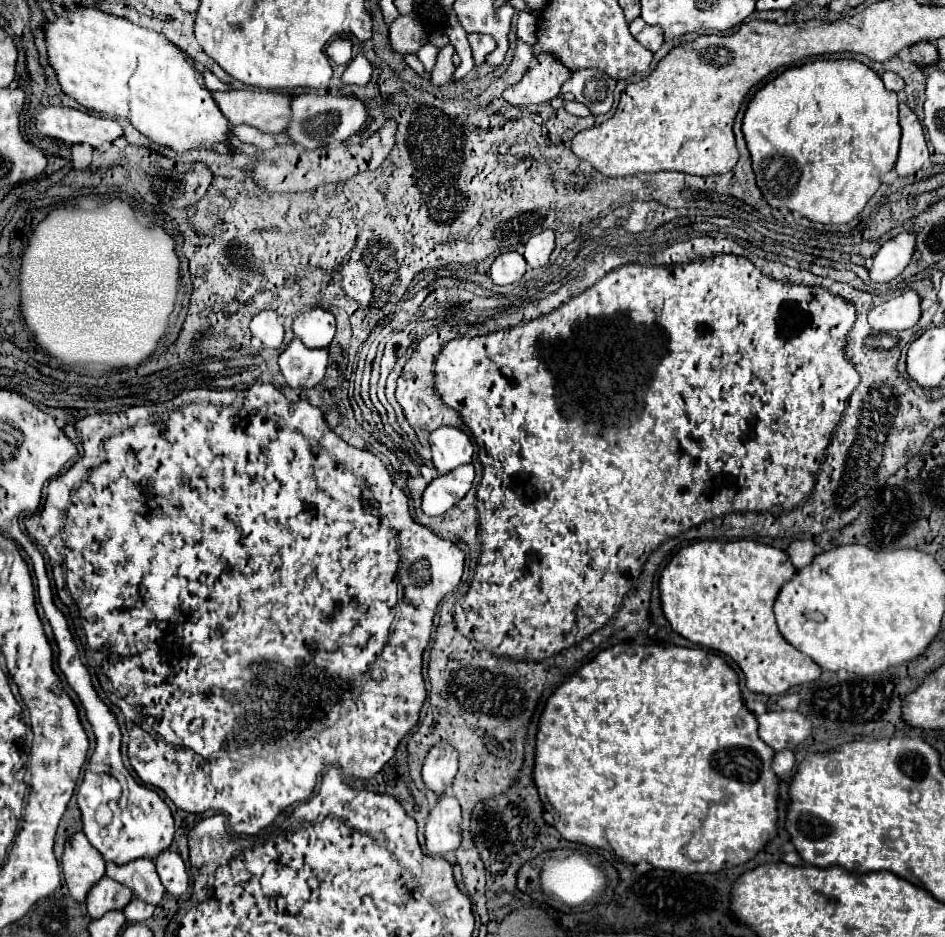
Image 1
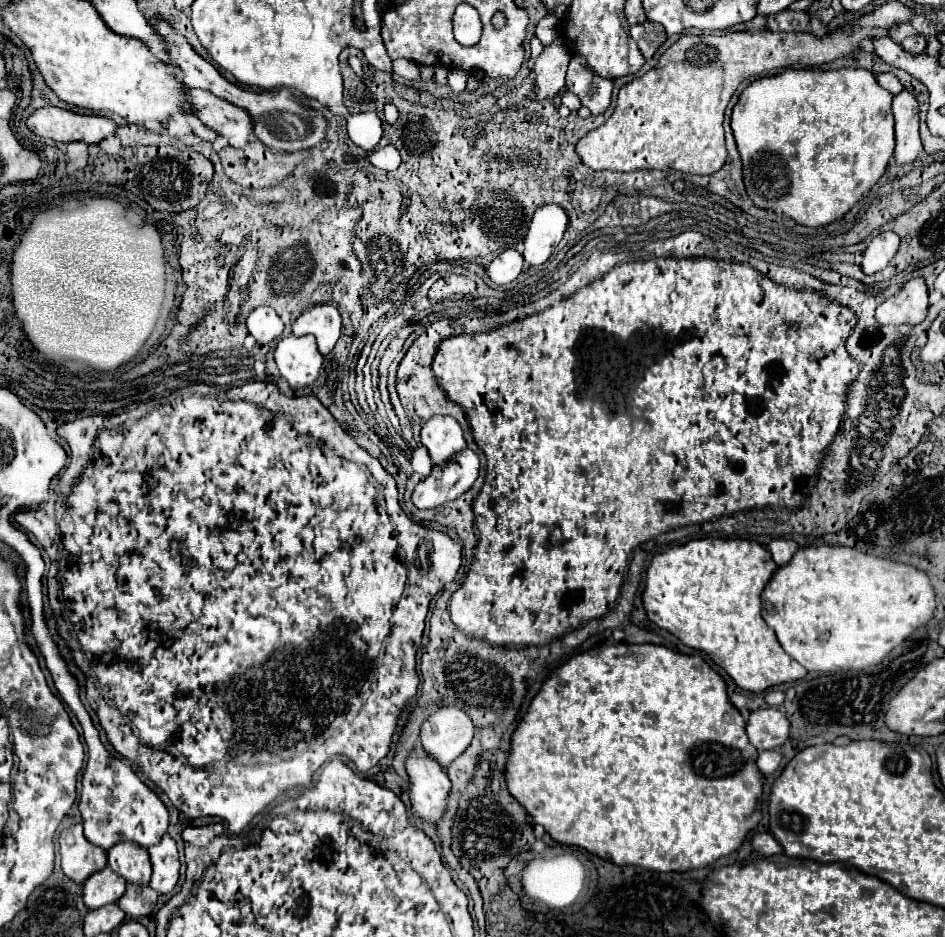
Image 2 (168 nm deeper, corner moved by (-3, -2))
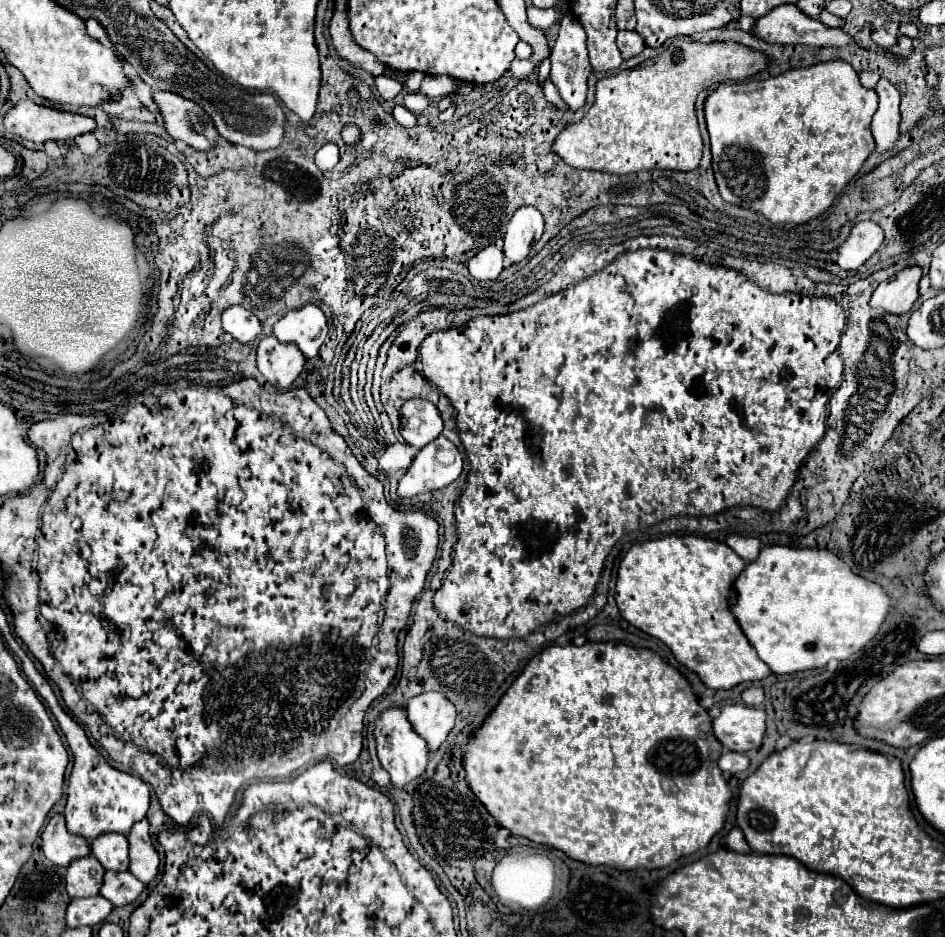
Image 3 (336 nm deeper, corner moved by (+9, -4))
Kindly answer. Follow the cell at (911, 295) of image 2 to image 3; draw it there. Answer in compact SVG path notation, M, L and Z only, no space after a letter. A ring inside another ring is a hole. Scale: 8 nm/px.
M908 267L890 277L888 281L880 283L878 289L872 293L870 305L876 309L884 309L892 315L904 315L912 309L914 301L918 299L918 281L922 277L920 267Z

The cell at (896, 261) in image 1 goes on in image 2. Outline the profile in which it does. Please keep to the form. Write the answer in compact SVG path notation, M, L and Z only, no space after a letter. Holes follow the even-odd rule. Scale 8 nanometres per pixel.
M894 231L878 233L862 253L862 263L860 263L862 271L866 275L874 275L882 271L892 261L894 253L898 251L898 245L900 245L900 237Z

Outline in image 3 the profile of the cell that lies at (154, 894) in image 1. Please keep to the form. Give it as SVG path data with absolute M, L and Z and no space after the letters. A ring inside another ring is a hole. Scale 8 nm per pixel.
M104 833L90 843L92 855L106 871L128 871L128 841L120 833Z

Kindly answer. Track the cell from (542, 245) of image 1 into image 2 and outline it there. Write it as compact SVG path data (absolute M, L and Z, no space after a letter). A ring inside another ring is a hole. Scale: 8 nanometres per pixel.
M546 203L534 211L524 237L522 257L526 265L538 267L548 261L566 231L566 223L566 211L562 211L562 207L556 203Z

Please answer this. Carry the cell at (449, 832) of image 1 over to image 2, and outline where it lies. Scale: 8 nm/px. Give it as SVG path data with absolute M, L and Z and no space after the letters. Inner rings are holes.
M416 747L406 757L406 771L410 779L410 801L412 811L430 821L432 825L442 817L446 795L450 791L450 779L436 759L432 759L422 747Z

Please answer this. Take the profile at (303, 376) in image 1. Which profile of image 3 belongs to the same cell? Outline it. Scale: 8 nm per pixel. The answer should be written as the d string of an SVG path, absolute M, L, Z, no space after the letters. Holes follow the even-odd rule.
M274 335L258 345L258 369L276 389L288 389L302 373L306 357L292 343L280 343Z

